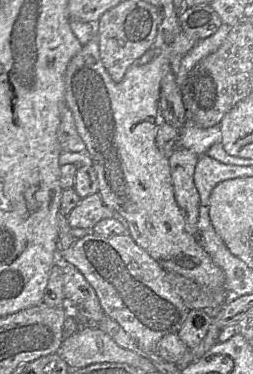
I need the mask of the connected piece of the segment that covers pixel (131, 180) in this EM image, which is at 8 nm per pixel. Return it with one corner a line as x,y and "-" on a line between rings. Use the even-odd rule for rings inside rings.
181,31
178,35
176,35
171,43
162,46
161,49
157,51
157,55
152,61
144,65
138,65
135,63
132,64
126,71
123,79
120,82
114,82
101,61
99,52
99,39
98,36
94,34
92,39
82,46
81,51
70,60
67,66
65,76
65,97
66,105
72,111
78,134
85,143
86,150
92,159
92,166
94,167
97,174
98,193
104,204
111,210
117,212
124,219
127,230
125,234
129,234
137,243
137,245
144,249
154,260
156,260
166,272
174,272
180,274
186,278
193,280
201,287
222,289
227,292
225,288
225,275
223,270
212,261
211,257
201,246
200,242
186,230
184,217
174,196
174,190
170,176
169,156
163,154
155,143
156,129
160,124
159,99
161,80
165,75
165,71
168,69
172,69
175,74
177,73
181,58
192,49
197,41
199,41
199,39
194,39
184,31

